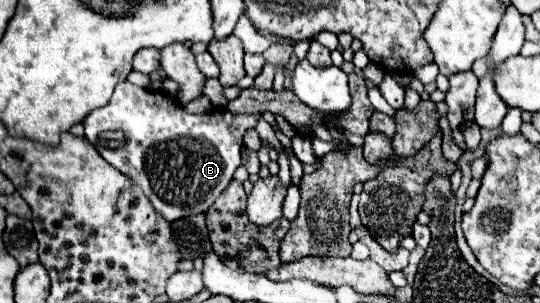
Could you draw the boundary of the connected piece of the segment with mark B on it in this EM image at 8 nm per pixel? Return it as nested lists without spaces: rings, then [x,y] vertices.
[[[122,81],[116,85],[108,105],[90,111],[82,123],[86,139],[94,145],[94,149],[112,167],[130,177],[166,221],[176,221],[182,217],[206,213],[214,199],[228,187],[234,171],[240,167],[242,137],[246,129],[256,127],[256,119],[258,115],[232,115],[226,109],[192,115],[164,91],[148,91],[144,87],[132,85],[130,81]]]

